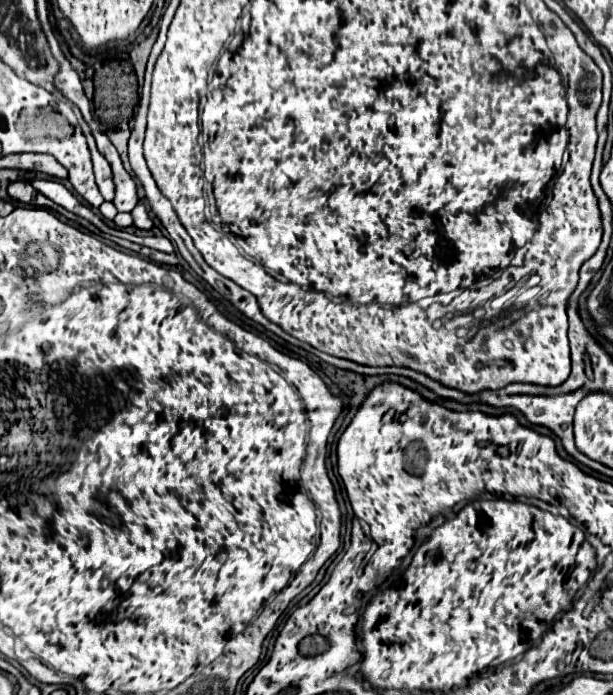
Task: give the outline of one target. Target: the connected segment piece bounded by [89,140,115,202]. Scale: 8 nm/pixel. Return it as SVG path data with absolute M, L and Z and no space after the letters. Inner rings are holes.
M89 140L89 150L91 150L91 156L93 156L93 168L95 168L95 180L97 180L97 186L103 194L103 198L107 202L113 200L115 196L115 184L113 184L113 172L111 172L111 166L109 162L105 160L105 156L101 156L101 152L97 150L97 146L93 144L93 140Z

